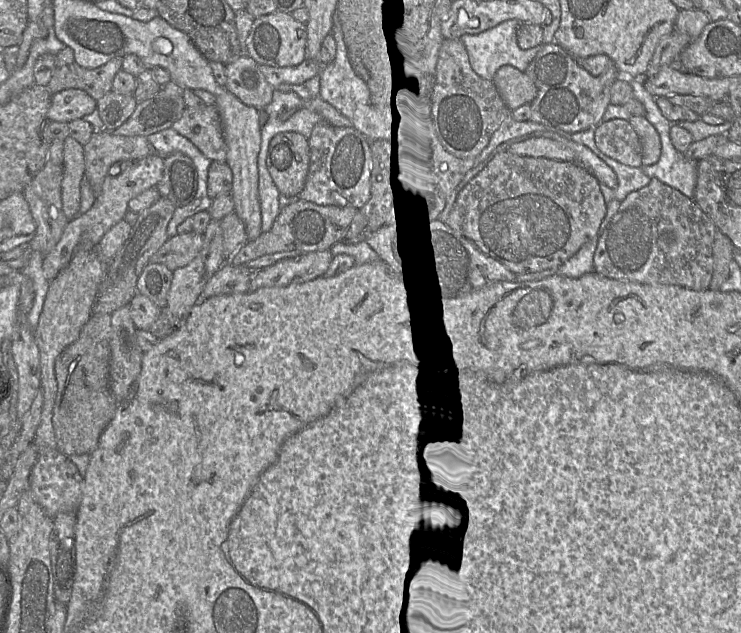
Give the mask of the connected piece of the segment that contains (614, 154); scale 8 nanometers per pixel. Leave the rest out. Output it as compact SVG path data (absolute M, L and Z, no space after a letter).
M613 118L602 121L594 130L599 150L614 160L631 166L642 167L642 144L629 121Z

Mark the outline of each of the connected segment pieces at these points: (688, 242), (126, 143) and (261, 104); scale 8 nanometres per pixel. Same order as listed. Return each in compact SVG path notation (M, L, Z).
M652 178L647 186L620 201L609 224L599 230L594 272L620 281L706 290L713 275L713 243L717 230L694 199Z
M107 130L95 131L83 150L85 178L95 193L95 199L113 164L142 159L150 154L147 137L115 135Z
M242 53L225 65L225 72L224 87L243 104L262 111L271 103L274 89L259 70L259 64L247 54Z

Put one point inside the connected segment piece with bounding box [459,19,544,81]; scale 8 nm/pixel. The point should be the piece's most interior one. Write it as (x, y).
(487, 51)

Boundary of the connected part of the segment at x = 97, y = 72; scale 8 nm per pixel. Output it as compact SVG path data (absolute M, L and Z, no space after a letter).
M66 46L56 55L47 88L51 94L70 88L81 89L98 101L112 90L114 77L122 68L122 59L116 57L100 67L88 69L75 61L73 50Z

